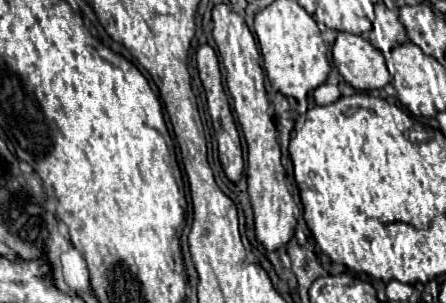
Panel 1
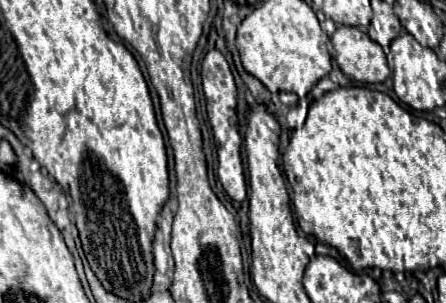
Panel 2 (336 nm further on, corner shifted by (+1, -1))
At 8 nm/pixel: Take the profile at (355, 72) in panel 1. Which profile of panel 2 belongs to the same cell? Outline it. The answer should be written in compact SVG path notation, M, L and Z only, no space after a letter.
M337 27L331 43L335 49L335 59L345 75L361 83L381 83L389 77L391 71L381 45L357 27Z

